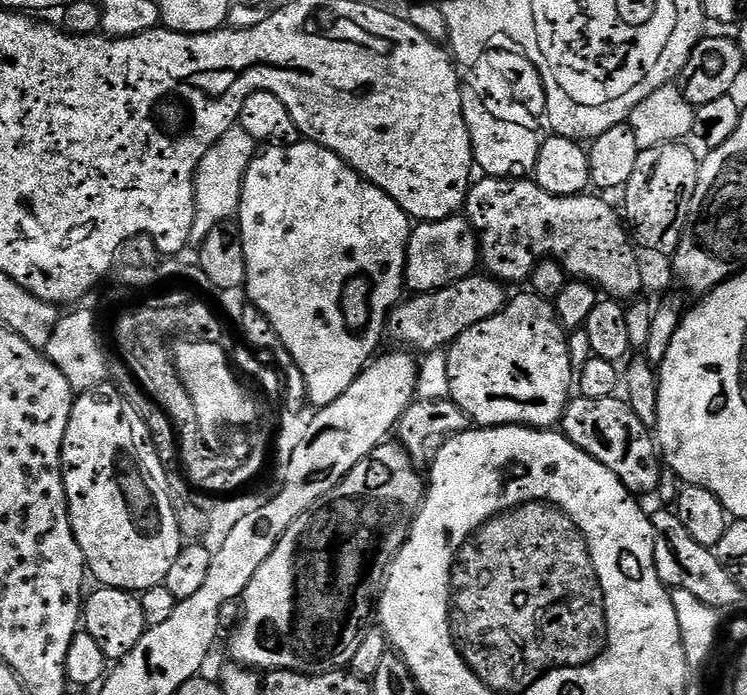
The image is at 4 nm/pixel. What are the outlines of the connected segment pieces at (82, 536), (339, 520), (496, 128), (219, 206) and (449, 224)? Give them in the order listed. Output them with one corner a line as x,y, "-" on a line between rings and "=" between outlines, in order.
105,382
94,386
90,390
79,393
72,401
70,410
70,422
66,426
66,434
62,442
62,454
60,455
60,468
64,472
64,489
68,499
68,517
72,523
72,533
78,542
78,546
84,555
87,571
97,581
97,585
105,588
117,588
137,594
150,590
154,586
163,584
166,574
170,574
170,566
174,558
178,558
182,547
182,537
178,530
178,518
174,518
174,506
170,502
170,481
164,472
160,456
152,444
146,425
136,416
134,410
124,400
124,396
111,382
=
398,442
379,444
370,455
362,458
362,462
358,462
358,466
354,466
354,470
350,470
350,474
346,474
346,478
342,478
342,482
338,486
334,486
334,490
330,490
330,494
318,498
315,506
303,512
289,526
286,534
282,534
282,538
278,538
278,546
274,546
270,558
266,558
266,562
262,562
262,566
258,566
258,571
254,573
254,578
250,578
243,596
238,601
240,618
235,627
231,629
231,632
233,631
232,637
228,640
228,652
232,655
229,657
233,661
243,664
246,668
257,669
264,674
269,672
307,672
315,674
317,672
344,670
351,665
355,651
359,648
362,629
369,623
367,621
368,615
371,612
373,615
380,589
384,587
384,581
388,575
388,565
398,555
401,546
408,541
408,531
411,530
412,522
416,519
416,513
419,512
420,505
424,502
426,480
425,477
420,477
416,472
419,472
417,465
412,463
412,460
408,457
408,452
402,445
=
464,84
462,94
462,114
466,118
466,130
470,130
472,159
484,176
497,176
503,180
523,180
531,177
538,166
540,147
545,137
540,136
540,124
528,113
520,110
517,116
507,116
496,112
486,98
481,98
474,86
=
239,126
226,130
226,134
222,134
222,138
218,138
218,142
210,146
210,150
206,150
206,158
202,158
196,171
196,217
191,239
193,245
199,246
206,234
214,230
214,226
218,226
223,220
233,219
239,213
246,170
257,151
256,140
250,138
250,134
246,134
246,130
=
457,214
445,220
426,220
411,229
404,263
404,283
416,294
436,292
473,275
479,260
480,241
472,223
463,215

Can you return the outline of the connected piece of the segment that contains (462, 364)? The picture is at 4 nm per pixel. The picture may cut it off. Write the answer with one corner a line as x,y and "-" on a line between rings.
535,294
516,296
501,312
470,326
447,349
451,400
481,428
501,428
504,424
522,424
525,428
552,430
563,421
564,411
574,392
574,369
570,362
566,329
556,319
556,309

